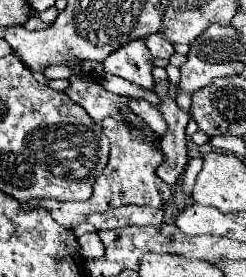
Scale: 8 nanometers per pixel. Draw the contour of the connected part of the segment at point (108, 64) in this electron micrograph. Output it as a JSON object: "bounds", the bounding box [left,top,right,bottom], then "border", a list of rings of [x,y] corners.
{"bounds":[102,39,154,89],"border":[[[144,39],[130,41],[128,45],[116,49],[106,57],[102,65],[104,65],[104,73],[114,73],[140,87],[154,89],[154,77],[152,77],[154,63],[150,51],[146,49]]]}

